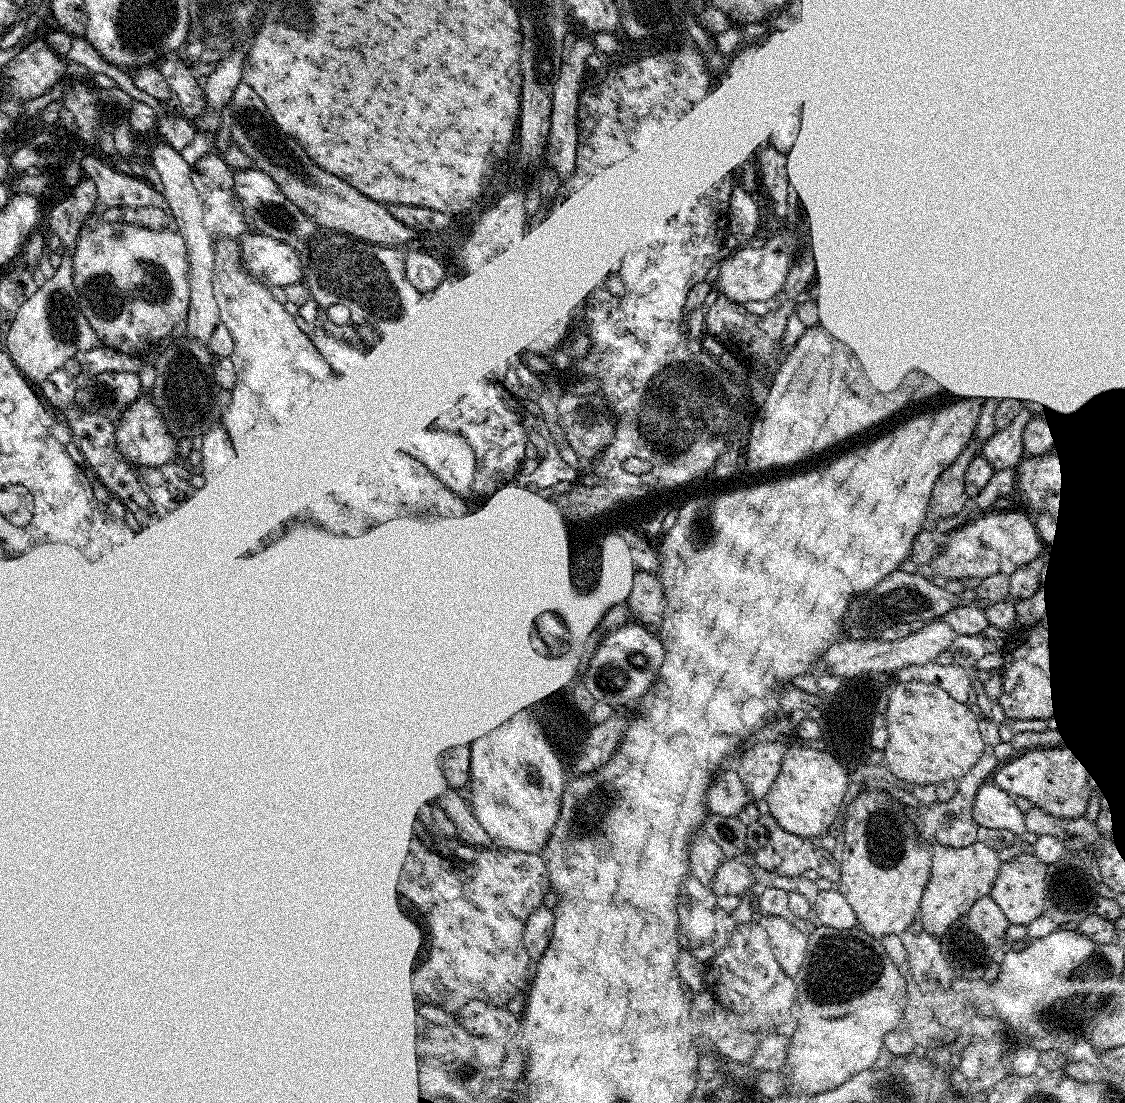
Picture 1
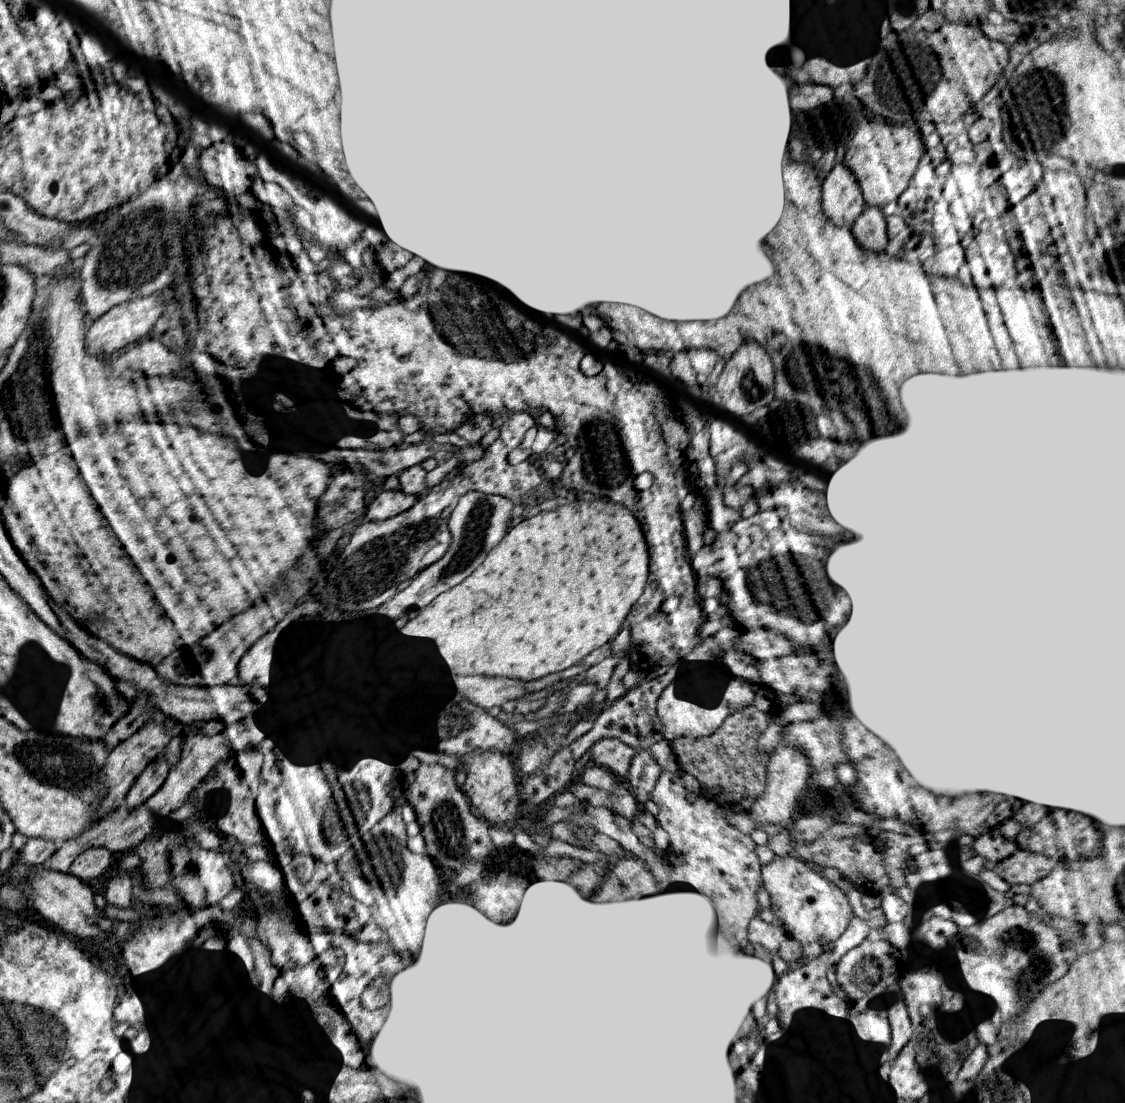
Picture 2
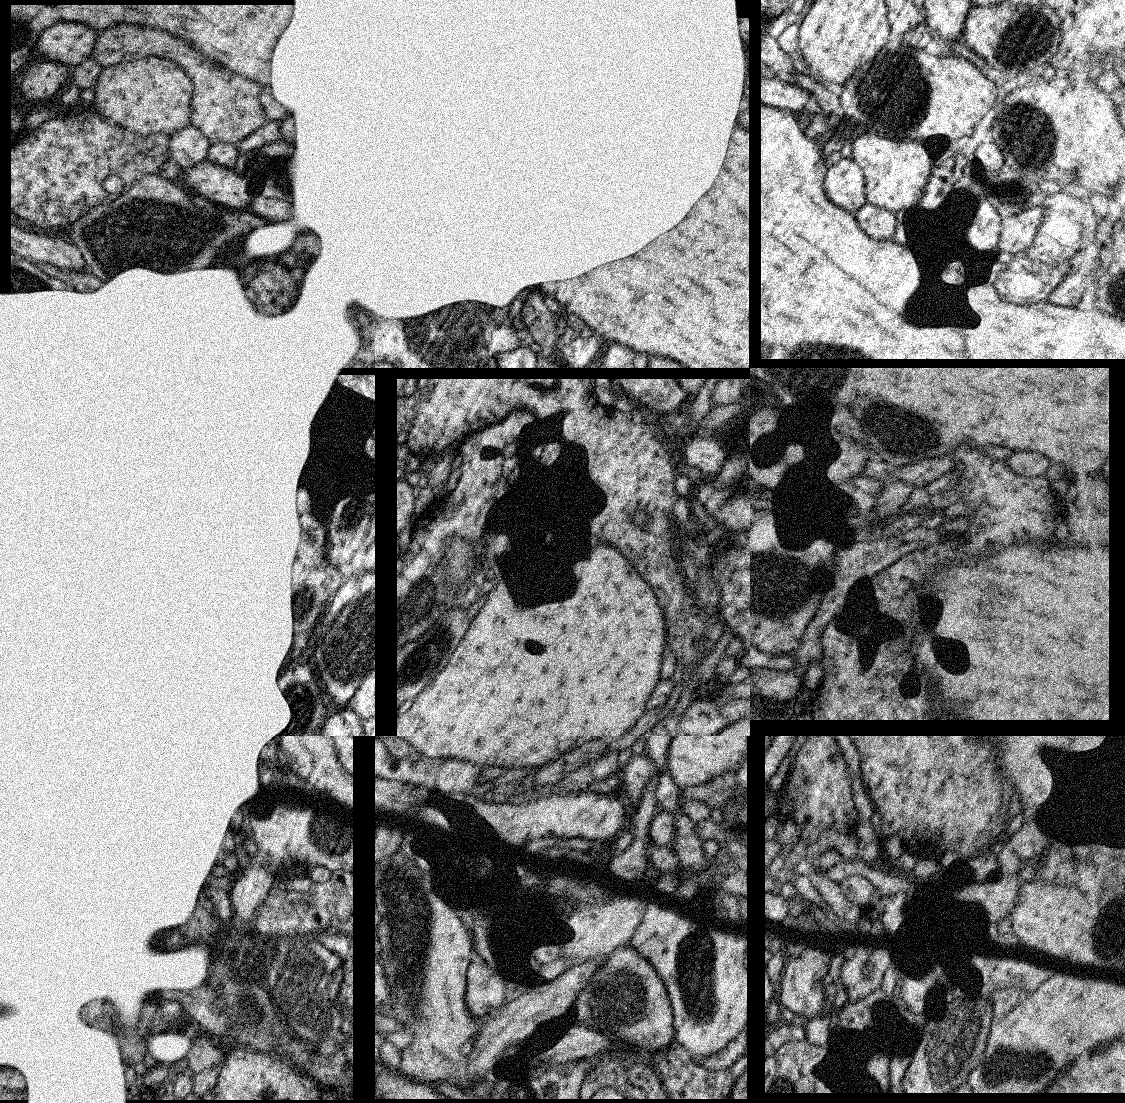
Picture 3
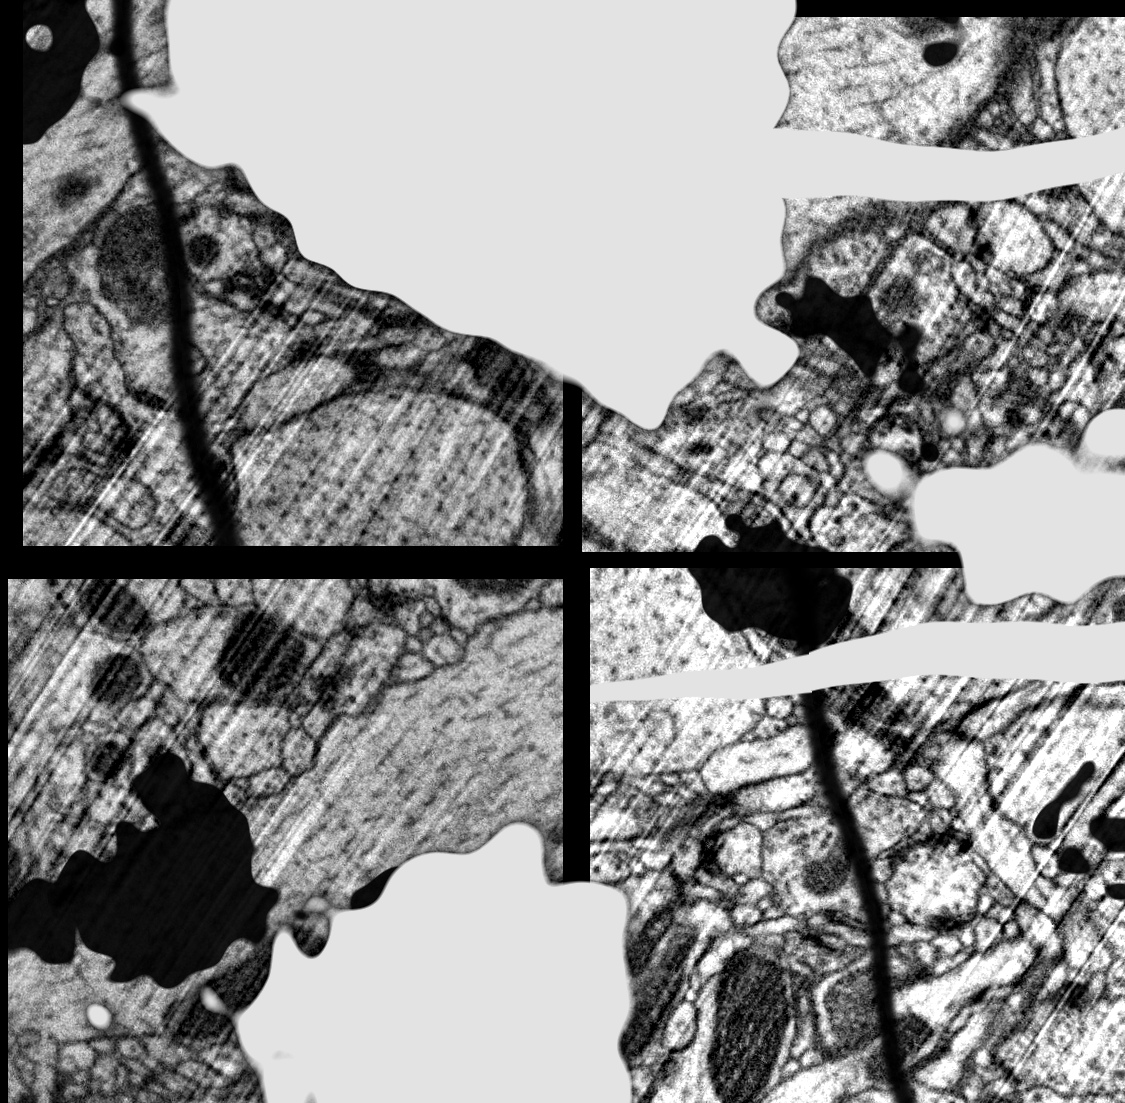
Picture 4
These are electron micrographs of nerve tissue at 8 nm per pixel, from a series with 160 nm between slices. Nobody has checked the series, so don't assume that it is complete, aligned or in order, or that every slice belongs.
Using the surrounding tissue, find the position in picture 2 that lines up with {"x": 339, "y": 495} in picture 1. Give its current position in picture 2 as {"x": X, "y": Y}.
{"x": 499, "y": 614}

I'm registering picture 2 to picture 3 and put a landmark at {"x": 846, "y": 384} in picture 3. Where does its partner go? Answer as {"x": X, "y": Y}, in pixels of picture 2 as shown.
{"x": 863, "y": 407}

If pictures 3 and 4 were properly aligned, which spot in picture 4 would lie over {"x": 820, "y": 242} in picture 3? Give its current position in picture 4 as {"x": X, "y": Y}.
{"x": 318, "y": 813}

